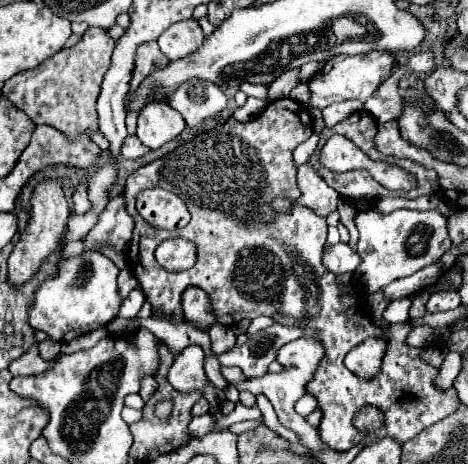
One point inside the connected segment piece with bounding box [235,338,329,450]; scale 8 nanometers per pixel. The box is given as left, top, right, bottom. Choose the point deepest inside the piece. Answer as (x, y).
(300, 358)

